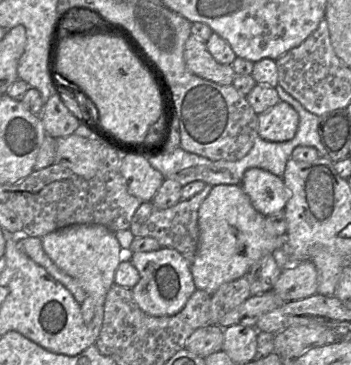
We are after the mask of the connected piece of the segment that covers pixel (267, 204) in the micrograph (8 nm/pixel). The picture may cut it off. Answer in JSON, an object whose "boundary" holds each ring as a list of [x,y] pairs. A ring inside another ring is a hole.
{"boundary":[[[260,168],[246,170],[241,187],[252,206],[265,217],[283,210],[288,200],[282,178]]]}

